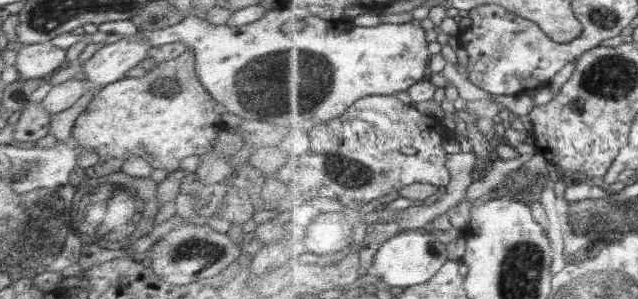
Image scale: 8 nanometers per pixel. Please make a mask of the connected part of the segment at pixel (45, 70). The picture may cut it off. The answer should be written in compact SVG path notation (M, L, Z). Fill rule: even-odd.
M50 42L34 43L18 50L16 68L23 79L40 79L53 75L66 61L66 50Z

